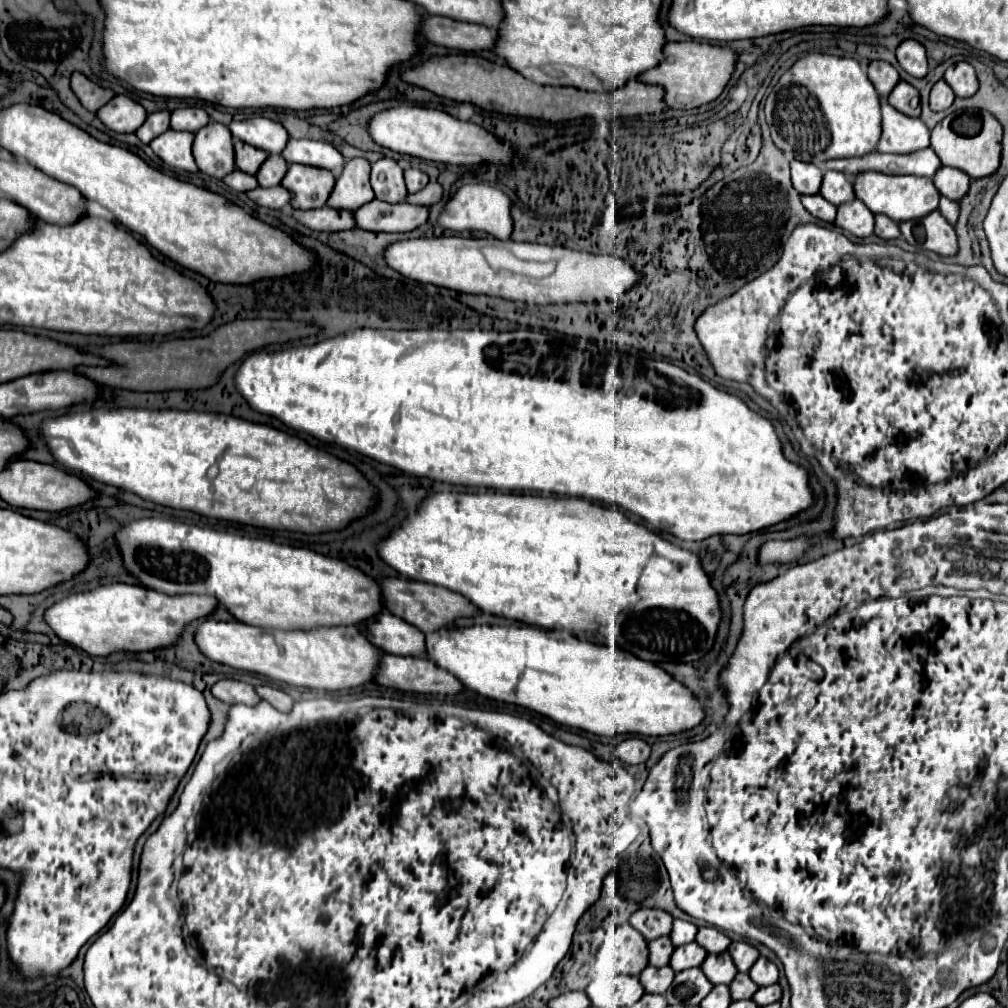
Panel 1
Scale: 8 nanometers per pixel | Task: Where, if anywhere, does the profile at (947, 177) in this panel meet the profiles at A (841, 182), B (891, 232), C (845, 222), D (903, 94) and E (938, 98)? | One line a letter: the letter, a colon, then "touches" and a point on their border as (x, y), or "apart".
A: apart
B: apart
C: apart
D: apart
E: apart

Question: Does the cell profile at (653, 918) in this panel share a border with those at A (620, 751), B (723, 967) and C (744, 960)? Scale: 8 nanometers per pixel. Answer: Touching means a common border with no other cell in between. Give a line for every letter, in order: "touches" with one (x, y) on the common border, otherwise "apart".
A: apart
B: apart
C: apart

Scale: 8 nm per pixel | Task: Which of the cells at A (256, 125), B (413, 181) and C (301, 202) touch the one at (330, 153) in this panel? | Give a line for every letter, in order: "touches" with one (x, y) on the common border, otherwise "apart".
A: touches (284, 146)
B: apart
C: touches (314, 166)

